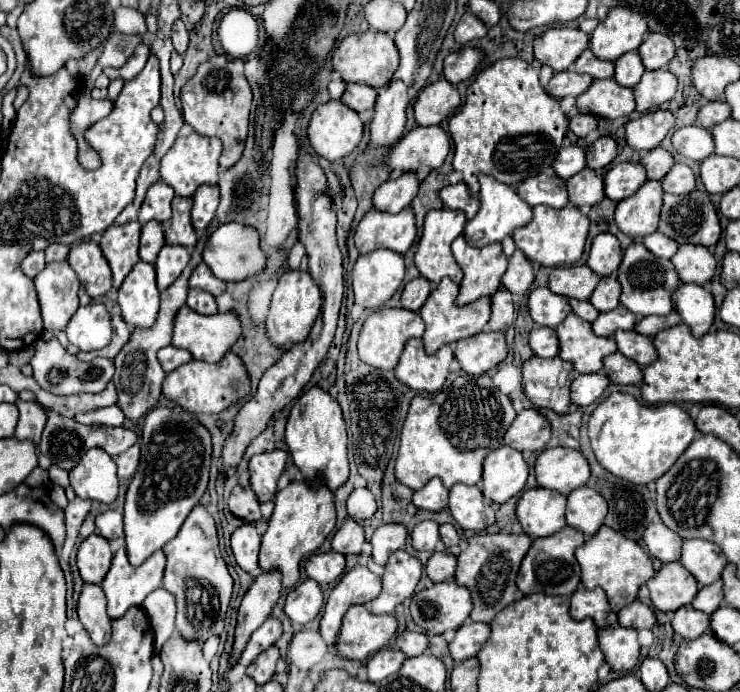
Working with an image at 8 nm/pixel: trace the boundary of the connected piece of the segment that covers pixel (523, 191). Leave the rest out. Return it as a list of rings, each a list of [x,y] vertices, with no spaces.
[[[546,173],[528,177],[524,183],[520,183],[518,195],[532,207],[548,205],[552,209],[560,209],[570,203],[566,181],[556,175],[546,175]]]

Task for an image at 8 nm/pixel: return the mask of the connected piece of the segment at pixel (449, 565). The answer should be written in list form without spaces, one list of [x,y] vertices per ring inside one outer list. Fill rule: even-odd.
[[[442,549],[432,553],[432,557],[426,563],[426,573],[434,583],[442,581],[454,581],[454,571],[456,571],[456,555]]]

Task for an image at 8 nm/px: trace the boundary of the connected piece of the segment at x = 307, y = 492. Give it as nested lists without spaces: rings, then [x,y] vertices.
[[[294,481],[276,493],[276,507],[268,521],[268,529],[262,535],[260,545],[260,569],[280,571],[282,587],[292,589],[300,579],[300,563],[304,557],[316,553],[324,539],[332,533],[336,523],[336,509],[332,503],[332,493],[326,487],[314,489],[304,481]]]

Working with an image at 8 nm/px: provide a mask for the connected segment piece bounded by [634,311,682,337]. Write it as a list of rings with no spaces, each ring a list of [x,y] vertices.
[[[672,311],[672,313],[670,313],[670,315],[666,315],[666,317],[658,317],[658,315],[644,317],[642,321],[638,321],[638,323],[636,323],[636,327],[634,327],[634,329],[636,329],[638,333],[642,333],[642,335],[654,337],[656,333],[660,333],[660,331],[664,331],[664,329],[678,325],[680,321],[682,321],[682,319],[680,319],[678,311]]]

